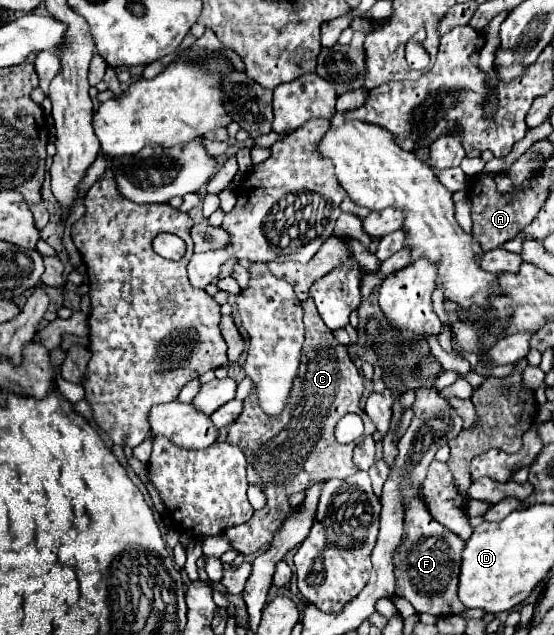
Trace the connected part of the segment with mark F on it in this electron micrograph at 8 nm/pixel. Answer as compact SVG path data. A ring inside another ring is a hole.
M417 495L405 513L405 533L403 541L395 551L395 579L397 579L397 597L407 599L417 613L431 613L437 617L453 615L465 607L457 599L457 577L461 565L461 549L465 541L447 531L443 525L435 523L427 507Z

